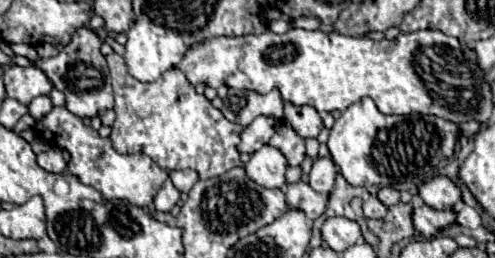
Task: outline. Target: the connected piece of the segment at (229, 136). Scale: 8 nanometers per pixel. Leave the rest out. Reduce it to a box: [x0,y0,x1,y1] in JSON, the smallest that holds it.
[106,53,244,179]

